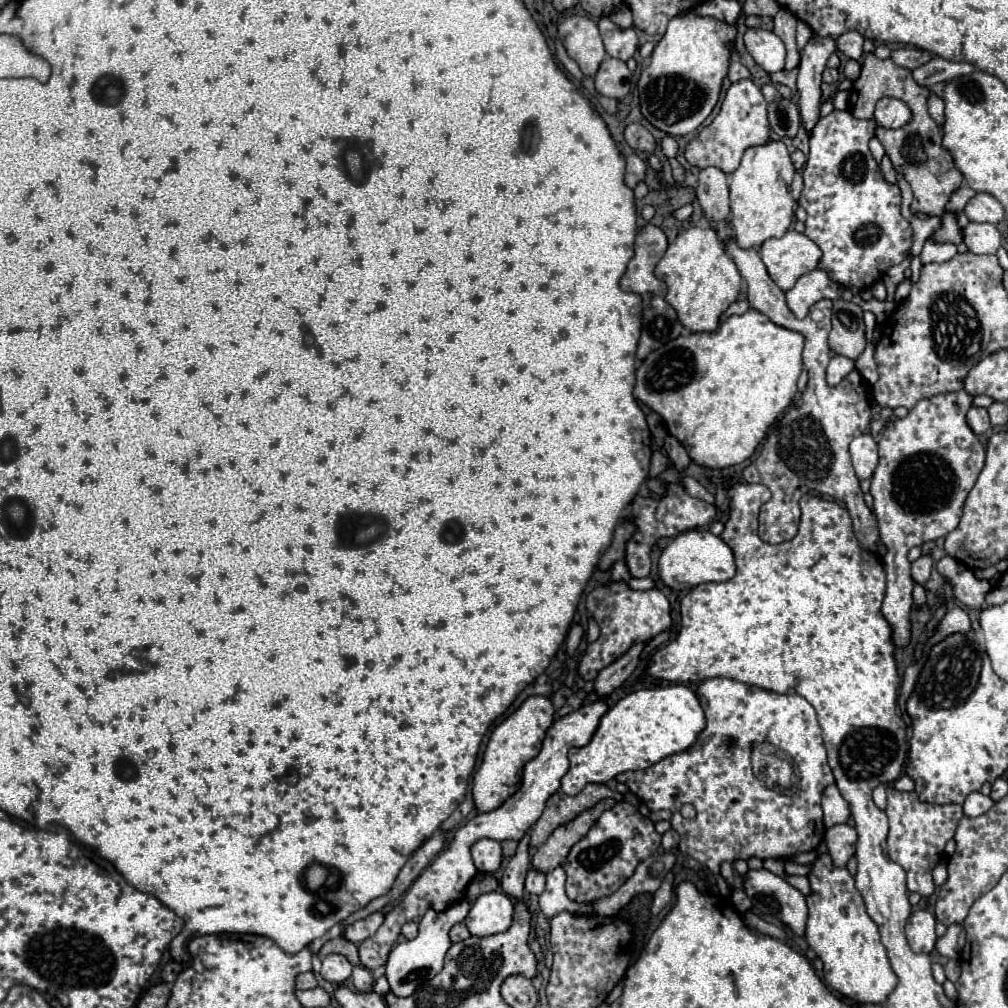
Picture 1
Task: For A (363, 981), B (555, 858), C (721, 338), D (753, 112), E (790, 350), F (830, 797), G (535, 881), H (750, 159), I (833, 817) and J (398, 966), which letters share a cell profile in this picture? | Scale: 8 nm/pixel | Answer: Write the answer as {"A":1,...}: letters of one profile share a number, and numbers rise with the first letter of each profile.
{"A":1,"B":2,"C":3,"D":4,"E":3,"F":5,"G":6,"H":7,"I":5,"J":8}

